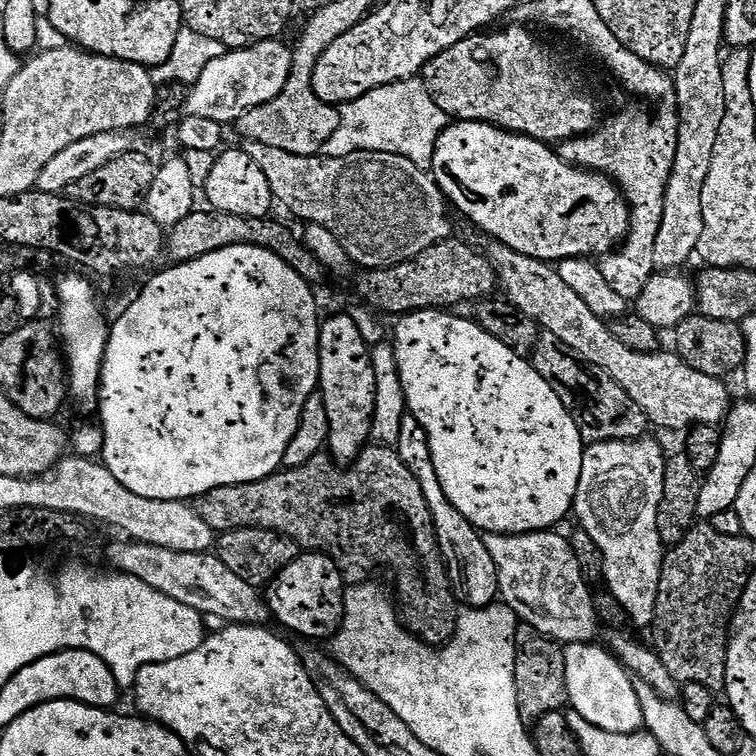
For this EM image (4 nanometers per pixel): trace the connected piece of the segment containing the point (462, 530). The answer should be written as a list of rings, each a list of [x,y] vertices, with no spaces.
[[[406,414],[402,418],[398,451],[402,462],[406,462],[406,466],[418,478],[422,494],[426,498],[426,506],[430,508],[432,525],[436,528],[436,545],[440,547],[444,564],[448,567],[448,577],[457,601],[465,609],[484,608],[488,604],[497,603],[500,587],[494,560],[490,558],[490,552],[486,550],[484,539],[478,529],[469,520],[462,518],[462,514],[458,514],[458,510],[454,510],[454,506],[446,498],[438,482],[438,474],[434,474],[428,436],[411,414]]]

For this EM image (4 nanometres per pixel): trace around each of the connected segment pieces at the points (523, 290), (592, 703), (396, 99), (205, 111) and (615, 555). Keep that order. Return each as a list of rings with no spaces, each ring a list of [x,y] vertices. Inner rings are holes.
[[[491,238],[483,242],[484,257],[496,272],[503,299],[522,310],[526,318],[534,318],[544,332],[554,334],[554,338],[562,338],[574,354],[610,374],[610,378],[614,378],[614,382],[618,382],[618,386],[622,386],[622,390],[642,406],[648,415],[649,425],[687,430],[697,424],[719,425],[727,416],[730,399],[724,385],[727,383],[721,377],[702,374],[686,366],[686,362],[672,350],[654,354],[638,354],[638,350],[629,350],[614,338],[611,327],[594,315],[590,306],[586,306],[586,302],[582,302],[566,282],[562,282],[559,271],[551,263],[518,254],[510,250],[510,246]]]
[[[599,643],[569,644],[564,648],[568,704],[597,733],[630,734],[644,728],[636,684],[619,660]]]
[[[423,79],[399,80],[390,86],[370,90],[362,98],[339,105],[338,130],[324,144],[323,155],[342,158],[355,152],[385,152],[410,158],[421,166],[431,165],[438,138],[448,127],[450,118],[430,98]]]
[[[280,38],[258,42],[251,48],[228,50],[222,58],[214,58],[214,62],[202,70],[202,78],[187,89],[183,111],[194,118],[211,118],[231,126],[242,118],[242,114],[278,98],[282,86],[286,86],[286,78],[290,78],[292,65],[292,48],[284,42]]]
[[[597,440],[584,449],[582,478],[578,478],[578,494],[574,505],[579,527],[584,528],[604,559],[603,583],[618,600],[627,619],[647,629],[656,616],[658,582],[662,574],[666,546],[658,534],[658,506],[662,502],[666,452],[656,440]]]

